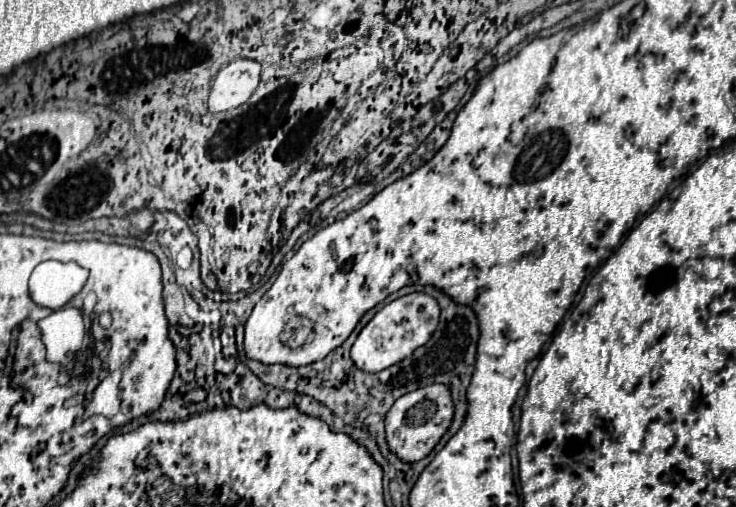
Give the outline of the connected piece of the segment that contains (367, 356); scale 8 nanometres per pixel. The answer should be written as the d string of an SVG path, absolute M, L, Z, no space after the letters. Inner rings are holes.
M409 293L405 297L399 297L385 305L381 311L377 311L375 317L361 329L351 347L351 359L357 369L365 373L379 373L409 357L417 347L425 345L437 329L437 323L439 305L433 297L425 293Z

